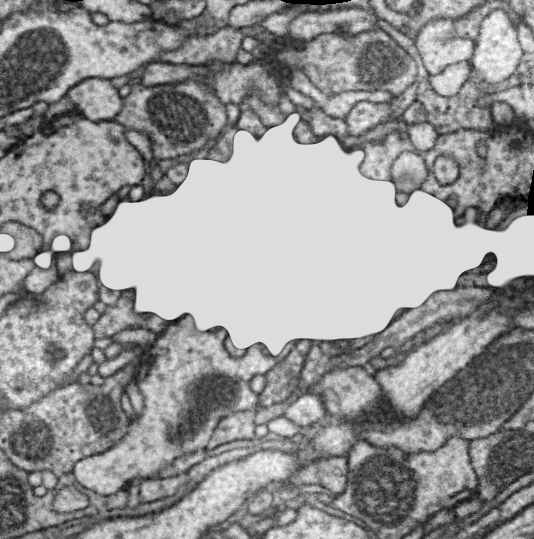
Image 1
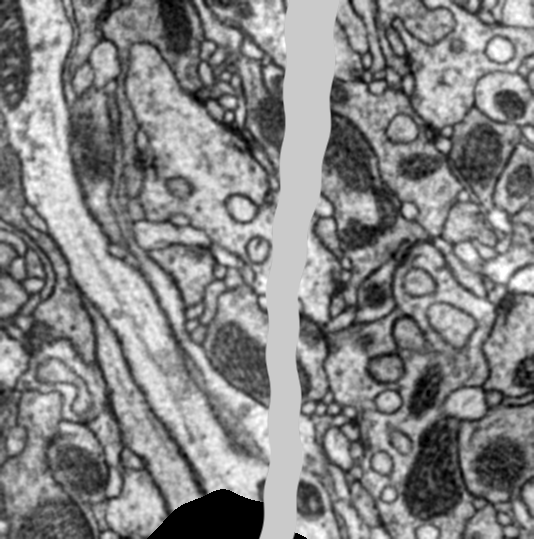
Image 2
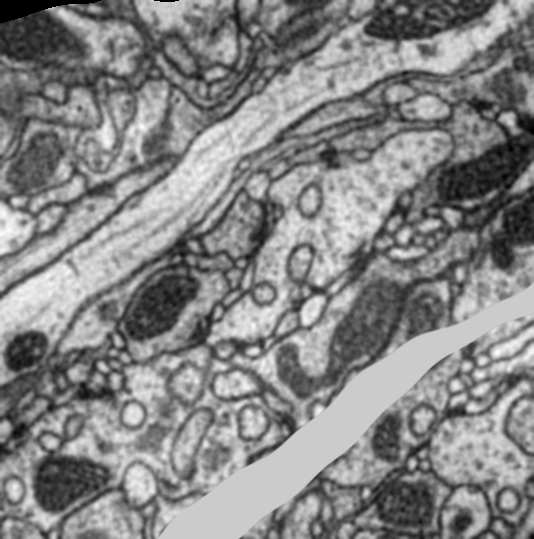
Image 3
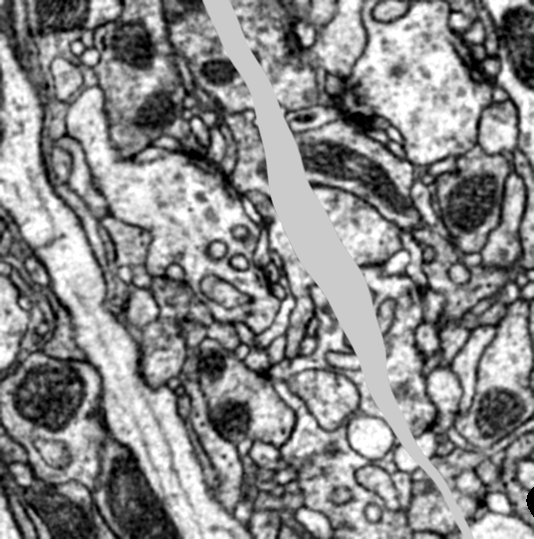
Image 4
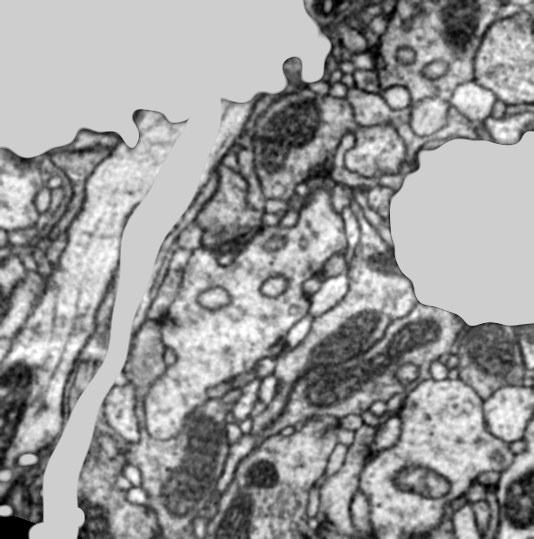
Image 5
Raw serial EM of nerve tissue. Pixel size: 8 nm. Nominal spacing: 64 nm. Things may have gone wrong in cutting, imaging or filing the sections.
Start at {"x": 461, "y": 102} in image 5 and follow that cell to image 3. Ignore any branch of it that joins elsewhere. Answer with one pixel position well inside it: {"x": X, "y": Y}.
{"x": 140, "y": 488}

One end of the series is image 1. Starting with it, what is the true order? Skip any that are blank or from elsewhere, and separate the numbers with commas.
1, 4, 5, 3, 2

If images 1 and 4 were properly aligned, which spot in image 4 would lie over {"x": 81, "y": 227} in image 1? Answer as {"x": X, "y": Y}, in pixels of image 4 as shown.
{"x": 363, "y": 99}

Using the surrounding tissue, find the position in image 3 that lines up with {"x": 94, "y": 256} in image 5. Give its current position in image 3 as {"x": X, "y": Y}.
{"x": 274, "y": 118}

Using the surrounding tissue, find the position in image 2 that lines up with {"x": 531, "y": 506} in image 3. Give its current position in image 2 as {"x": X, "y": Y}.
{"x": 507, "y": 29}

